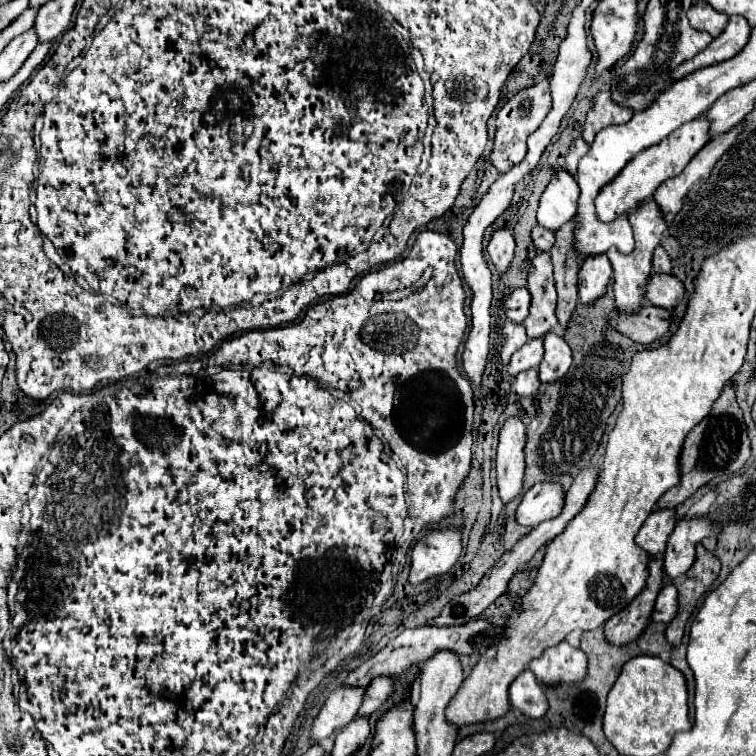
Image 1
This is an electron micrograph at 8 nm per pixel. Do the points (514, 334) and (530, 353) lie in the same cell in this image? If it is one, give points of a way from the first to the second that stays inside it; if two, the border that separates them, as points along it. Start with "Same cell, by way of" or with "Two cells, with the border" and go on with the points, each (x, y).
Two cells, with the border (508, 365), (511, 356), (517, 350), (519, 350), (521, 346), (524, 346), (530, 339)

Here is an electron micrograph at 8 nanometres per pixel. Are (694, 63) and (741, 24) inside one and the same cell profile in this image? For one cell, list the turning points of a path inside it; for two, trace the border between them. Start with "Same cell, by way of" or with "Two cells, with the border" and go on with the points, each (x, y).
Same cell, by way of (706, 58), (724, 49)

